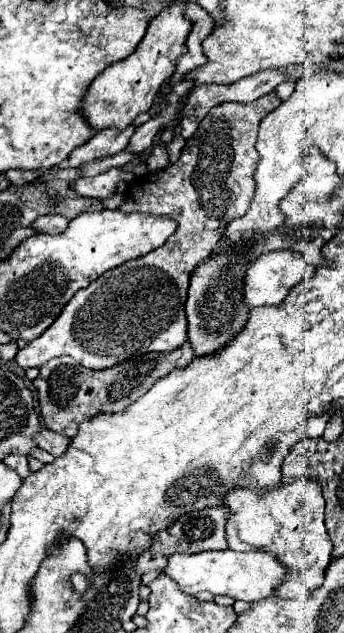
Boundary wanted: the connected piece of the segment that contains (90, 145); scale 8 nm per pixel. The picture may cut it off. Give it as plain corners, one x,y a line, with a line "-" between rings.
128,126
124,130
110,128
110,130
96,132
88,142
84,142
82,146
78,146
70,152
68,164
72,168
78,168
80,164
86,164
90,160
114,156
114,152
118,154
128,146
128,140
130,140
132,134
134,134
134,126

